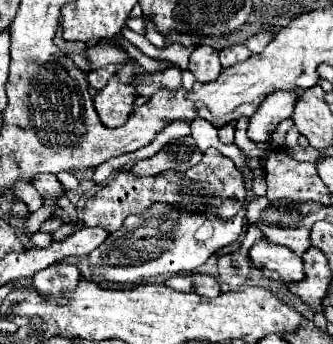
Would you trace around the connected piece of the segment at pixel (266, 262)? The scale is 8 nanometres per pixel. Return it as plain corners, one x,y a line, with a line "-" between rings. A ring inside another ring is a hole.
266,238
258,240
248,252
254,268
258,268
266,278
276,280
278,284
298,282
304,278
304,264
292,250
286,246
276,246

